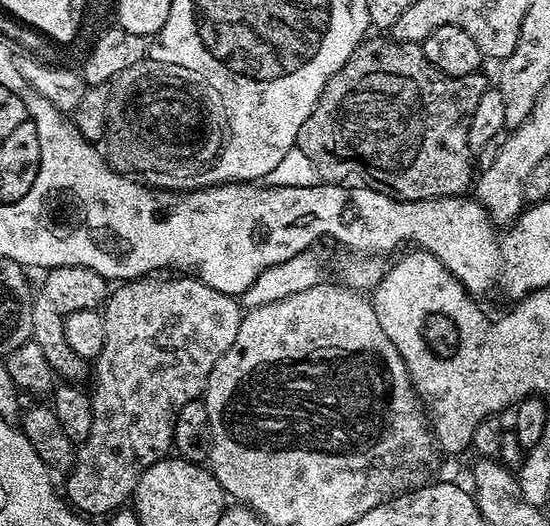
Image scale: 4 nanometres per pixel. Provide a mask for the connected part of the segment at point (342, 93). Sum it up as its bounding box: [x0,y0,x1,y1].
[296,35,487,201]

